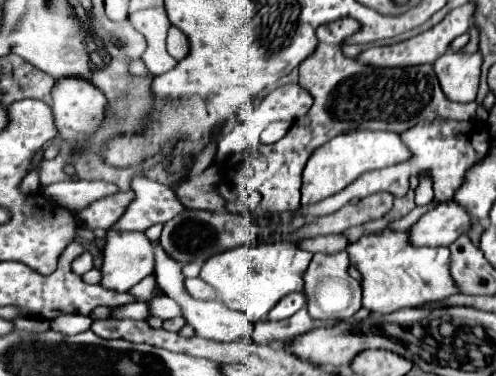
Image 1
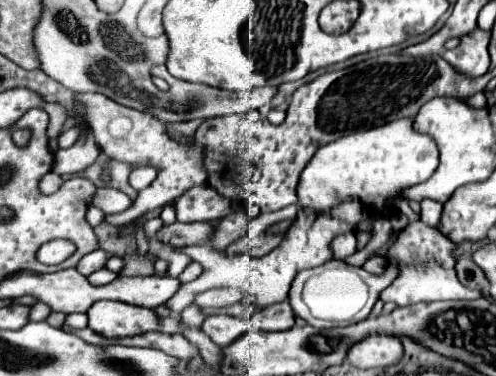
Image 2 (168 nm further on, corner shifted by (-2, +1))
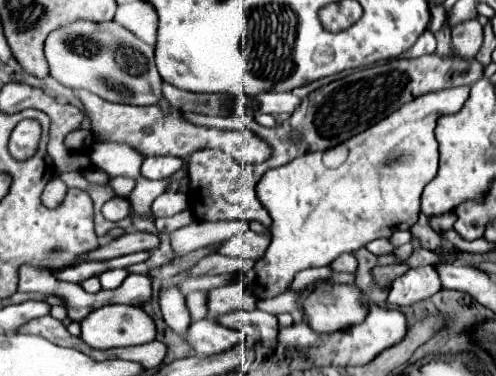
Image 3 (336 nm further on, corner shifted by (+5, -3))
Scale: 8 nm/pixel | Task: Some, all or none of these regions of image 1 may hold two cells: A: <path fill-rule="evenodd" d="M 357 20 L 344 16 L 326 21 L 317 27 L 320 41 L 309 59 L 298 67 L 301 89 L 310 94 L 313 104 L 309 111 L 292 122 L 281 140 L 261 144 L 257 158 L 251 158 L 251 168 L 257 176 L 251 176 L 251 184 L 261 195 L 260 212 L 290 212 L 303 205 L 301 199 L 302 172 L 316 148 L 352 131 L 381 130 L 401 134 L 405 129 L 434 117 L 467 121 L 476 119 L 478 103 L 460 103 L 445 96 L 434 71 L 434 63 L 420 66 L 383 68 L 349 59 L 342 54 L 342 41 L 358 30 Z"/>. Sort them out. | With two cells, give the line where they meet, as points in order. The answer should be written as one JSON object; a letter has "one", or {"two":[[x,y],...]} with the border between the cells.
{"A":"one"}

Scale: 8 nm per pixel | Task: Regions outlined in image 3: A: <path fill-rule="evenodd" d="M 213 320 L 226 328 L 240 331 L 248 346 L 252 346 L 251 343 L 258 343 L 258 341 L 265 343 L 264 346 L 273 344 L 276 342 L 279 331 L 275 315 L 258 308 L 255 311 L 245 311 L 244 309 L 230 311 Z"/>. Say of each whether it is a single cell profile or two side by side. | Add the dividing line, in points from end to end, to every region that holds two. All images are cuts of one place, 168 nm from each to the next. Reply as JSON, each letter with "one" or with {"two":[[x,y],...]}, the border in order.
{"A":"one"}

